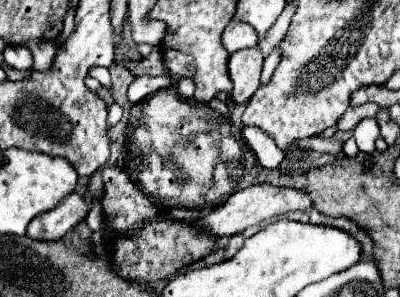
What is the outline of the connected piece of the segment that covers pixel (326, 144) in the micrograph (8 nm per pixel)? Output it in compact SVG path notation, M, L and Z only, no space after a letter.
M314 136L306 138L305 140L300 140L297 146L327 154L337 154L343 151L343 144L339 143L333 137L321 138L319 136Z

